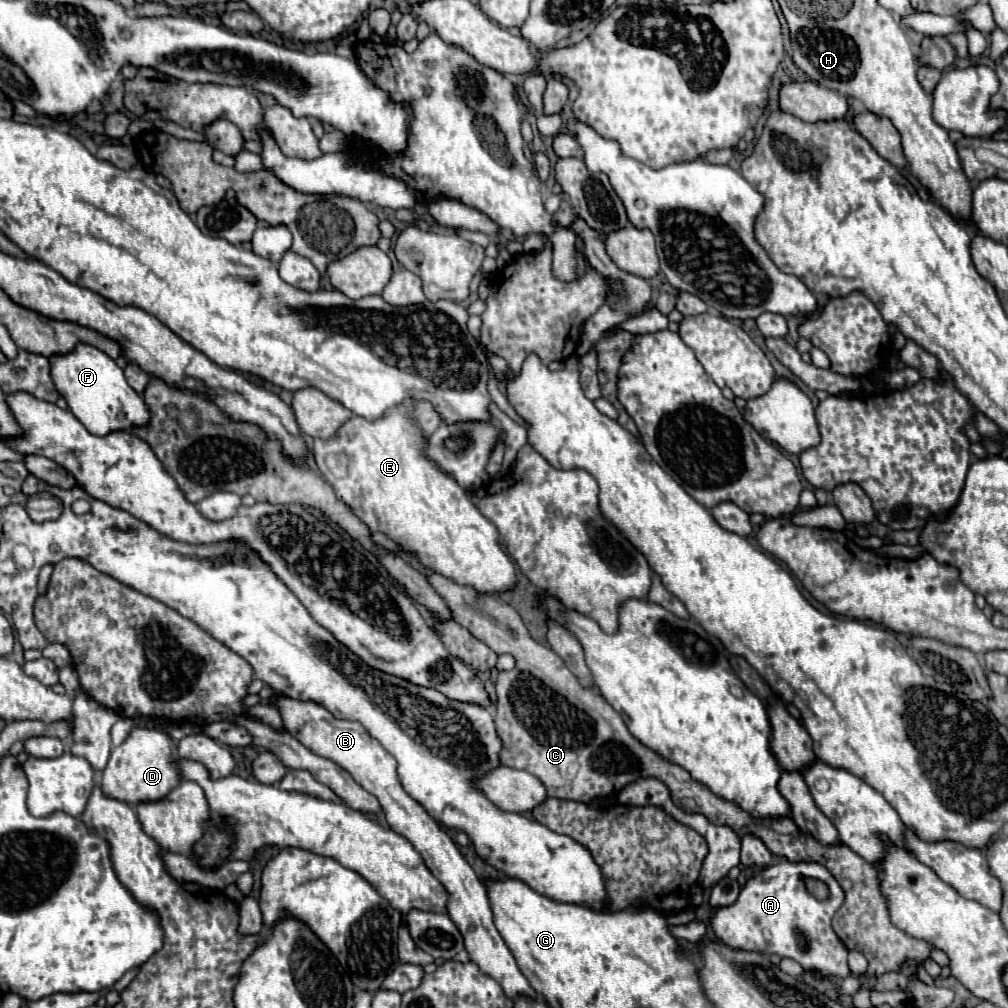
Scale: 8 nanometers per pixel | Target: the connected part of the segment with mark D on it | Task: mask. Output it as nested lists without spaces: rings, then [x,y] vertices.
[[[135,727],[131,735],[111,751],[109,763],[101,771],[99,787],[105,797],[123,803],[147,803],[165,799],[179,783],[179,769],[173,749],[173,739],[157,729]]]

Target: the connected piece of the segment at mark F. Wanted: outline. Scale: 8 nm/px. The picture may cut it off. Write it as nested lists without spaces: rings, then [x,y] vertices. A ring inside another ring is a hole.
[[[77,343],[75,349],[65,355],[51,355],[49,363],[51,379],[59,395],[91,433],[109,433],[109,429],[129,429],[131,425],[149,423],[149,411],[145,409],[143,397],[129,387],[123,369],[107,353],[93,345]],[[119,411],[123,411],[125,417],[119,417]]]

